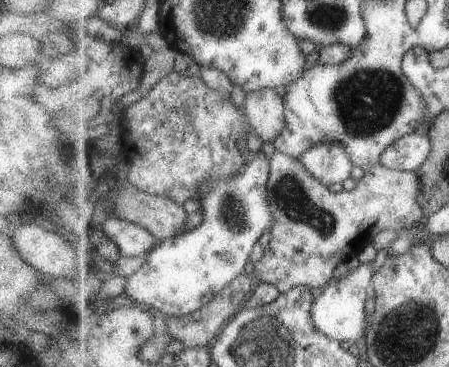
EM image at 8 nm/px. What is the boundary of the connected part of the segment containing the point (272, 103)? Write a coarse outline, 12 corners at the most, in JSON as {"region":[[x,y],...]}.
{"region":[[274,88],[246,94],[256,131],[274,142],[286,129],[285,98]]}

